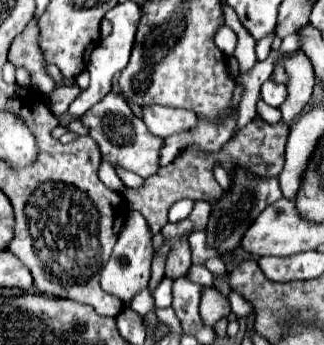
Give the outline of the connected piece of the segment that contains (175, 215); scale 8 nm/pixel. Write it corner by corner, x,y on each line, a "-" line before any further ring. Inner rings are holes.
189,199
173,203
171,209
169,209
169,221
181,221
181,219
185,219
191,213
191,207
193,207
193,201
189,201

